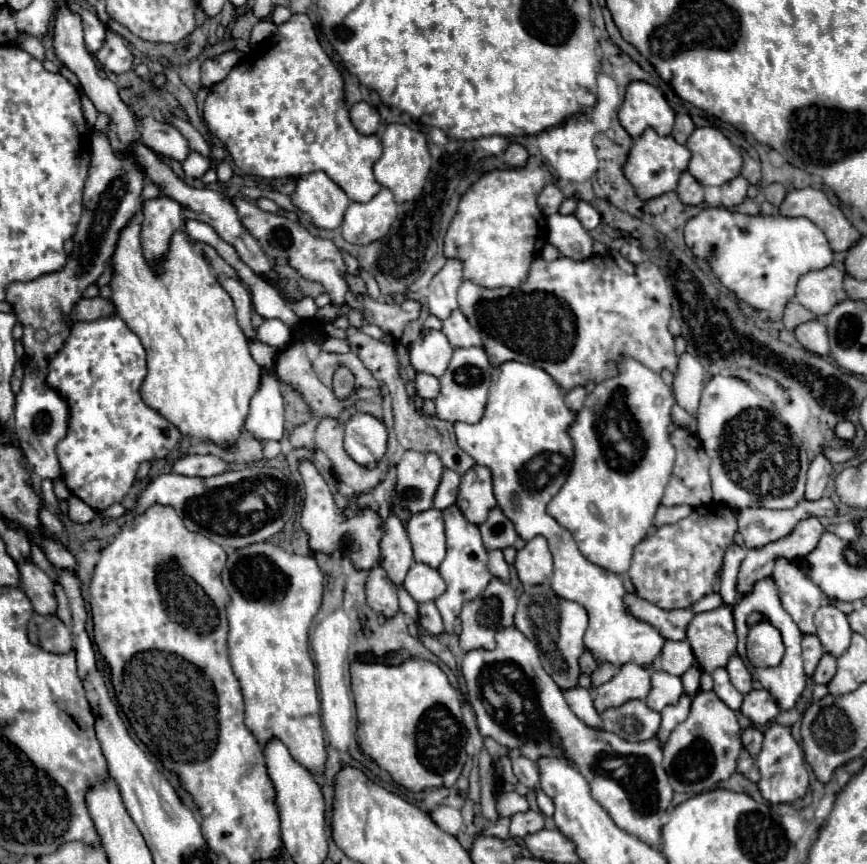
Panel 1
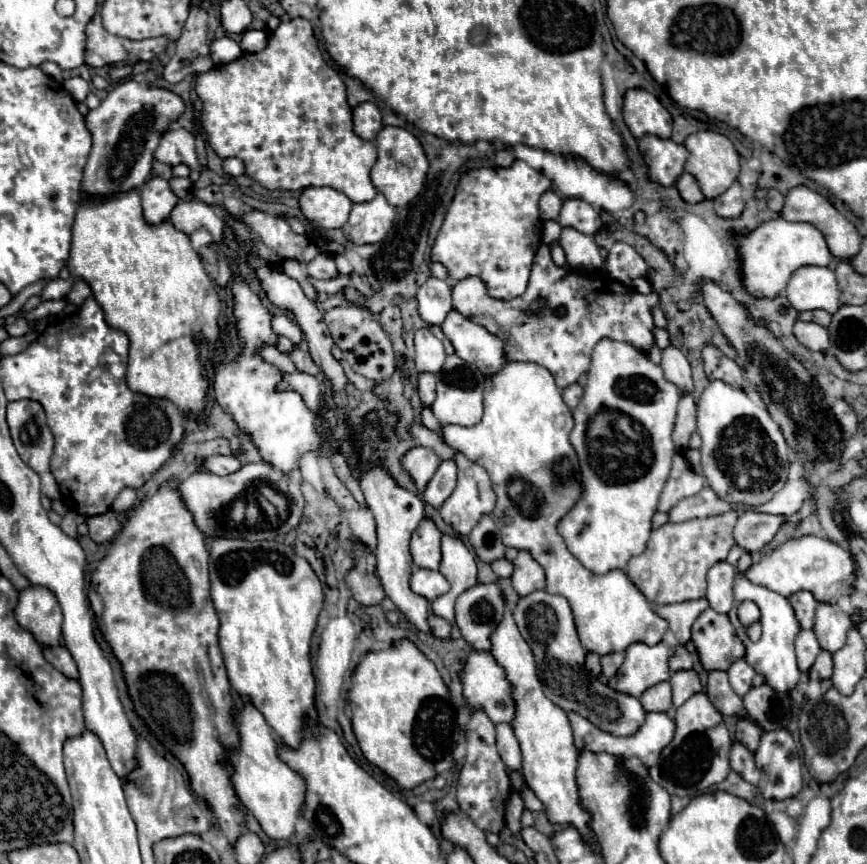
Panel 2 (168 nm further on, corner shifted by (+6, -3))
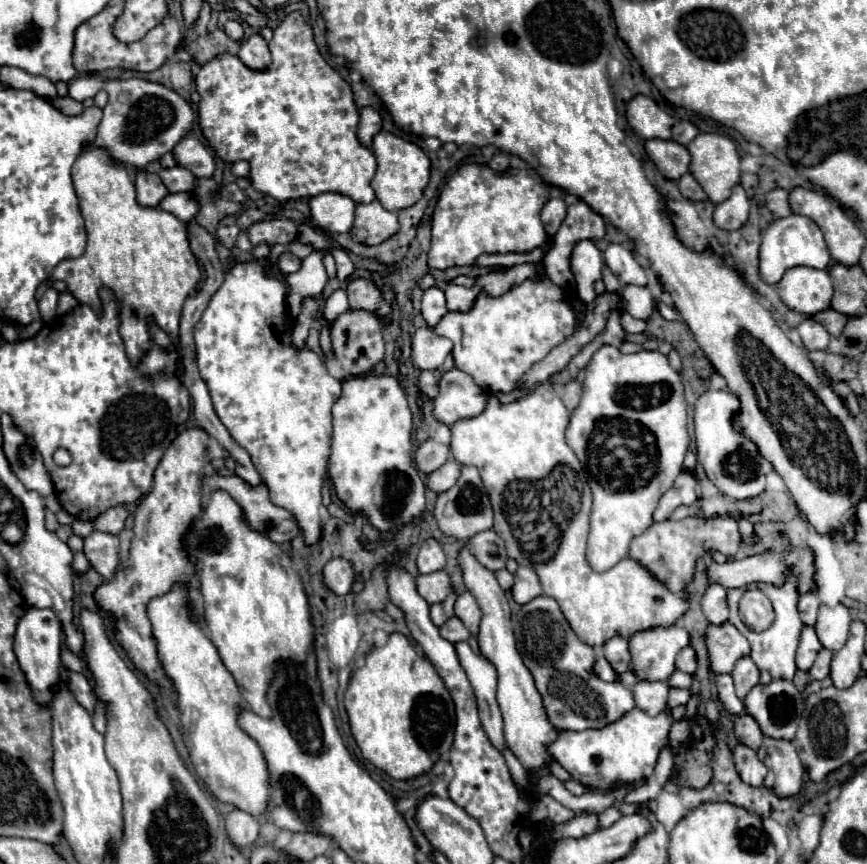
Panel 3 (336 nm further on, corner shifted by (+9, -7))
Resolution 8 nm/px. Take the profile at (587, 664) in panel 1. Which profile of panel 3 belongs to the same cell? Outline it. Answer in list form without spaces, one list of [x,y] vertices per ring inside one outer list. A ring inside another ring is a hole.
[[[598,655],[596,657],[596,665],[594,665],[594,673],[602,679],[602,681],[614,681],[616,679],[616,673],[614,673],[614,669],[610,667],[610,663],[602,657],[602,655]]]

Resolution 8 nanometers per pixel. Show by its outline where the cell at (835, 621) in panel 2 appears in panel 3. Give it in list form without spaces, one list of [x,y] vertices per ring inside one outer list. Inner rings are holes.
[[[820,605],[820,613],[818,613],[818,623],[816,623],[816,635],[820,637],[822,647],[830,649],[830,651],[838,651],[844,647],[846,639],[848,639],[848,627],[850,627],[850,613],[848,607],[834,605]]]

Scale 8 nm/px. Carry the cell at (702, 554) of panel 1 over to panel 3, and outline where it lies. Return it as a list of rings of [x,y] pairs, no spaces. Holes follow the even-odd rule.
[[[686,517],[680,521],[662,521],[652,523],[640,537],[636,537],[630,545],[630,555],[634,561],[640,561],[644,569],[648,569],[658,581],[664,581],[672,593],[682,593],[692,583],[696,573],[696,561],[704,553],[720,551],[728,557],[734,557],[740,547],[740,531],[738,523],[730,517],[716,517],[716,519],[698,519]]]

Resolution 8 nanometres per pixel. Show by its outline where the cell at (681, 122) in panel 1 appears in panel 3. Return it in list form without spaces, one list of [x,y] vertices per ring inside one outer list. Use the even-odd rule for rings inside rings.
[[[680,121],[672,127],[672,139],[680,145],[688,145],[696,135],[698,135],[698,129],[688,121]]]

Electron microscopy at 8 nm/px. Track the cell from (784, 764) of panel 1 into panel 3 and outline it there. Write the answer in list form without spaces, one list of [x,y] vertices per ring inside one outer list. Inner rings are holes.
[[[764,737],[764,743],[758,749],[758,757],[768,769],[764,787],[774,791],[776,797],[794,797],[800,791],[804,767],[796,749],[788,741]]]

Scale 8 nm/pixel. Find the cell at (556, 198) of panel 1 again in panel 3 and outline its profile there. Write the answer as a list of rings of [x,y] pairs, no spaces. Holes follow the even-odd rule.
[[[550,199],[544,205],[540,217],[542,217],[542,223],[544,223],[546,233],[552,237],[558,231],[560,223],[564,221],[564,217],[566,217],[566,203],[562,199]]]

